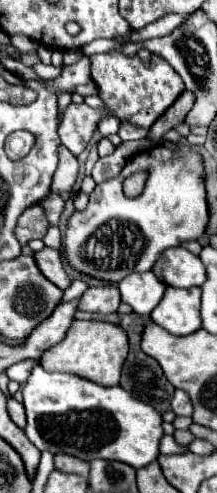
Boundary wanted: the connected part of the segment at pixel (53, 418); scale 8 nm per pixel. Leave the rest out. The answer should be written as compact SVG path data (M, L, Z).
M34 365L22 395L28 417L24 431L40 451L68 453L82 461L122 461L134 469L146 467L158 457L158 441L164 435L160 413L122 387L100 387L92 381L68 373L48 373L42 365Z

